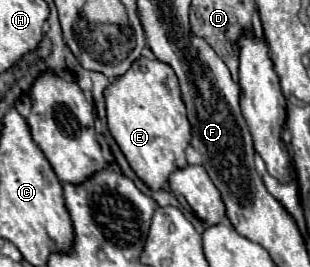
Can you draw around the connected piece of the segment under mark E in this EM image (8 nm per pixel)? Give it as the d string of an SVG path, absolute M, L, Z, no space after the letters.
M139 57L127 73L107 85L103 95L107 103L109 131L127 157L131 169L151 189L161 189L175 169L187 165L185 147L191 141L191 127L175 73L159 59Z

